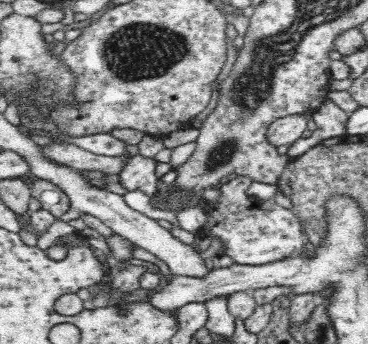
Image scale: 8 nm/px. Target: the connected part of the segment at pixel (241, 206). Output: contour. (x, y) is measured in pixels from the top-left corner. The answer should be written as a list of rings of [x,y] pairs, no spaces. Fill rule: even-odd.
[[[238,176],[222,184],[218,187],[221,195],[215,202],[205,201],[201,196],[202,192],[185,191],[183,194],[185,202],[181,202],[177,208],[183,210],[183,208],[199,206],[199,204],[205,205],[204,211],[207,215],[207,220],[205,226],[197,233],[200,234],[200,236],[215,236],[215,238],[219,238],[221,244],[223,244],[223,248],[225,248],[225,252],[223,251],[222,254],[230,256],[237,264],[267,264],[298,254],[298,252],[303,249],[305,241],[302,235],[302,225],[295,216],[295,213],[291,209],[284,208],[275,203],[274,199],[263,200],[247,195],[247,189],[251,186],[252,182],[253,179],[248,176]]]

